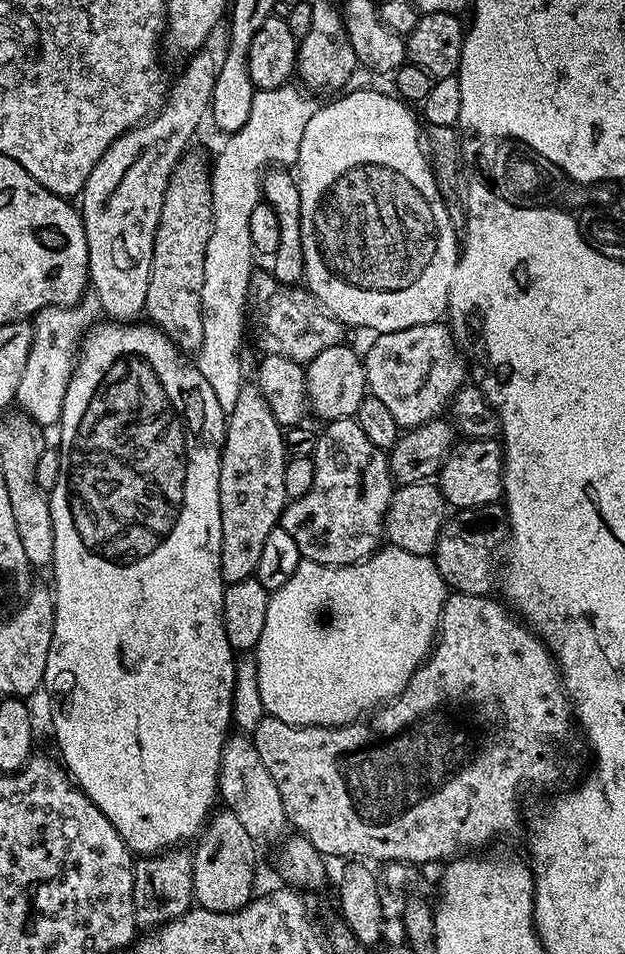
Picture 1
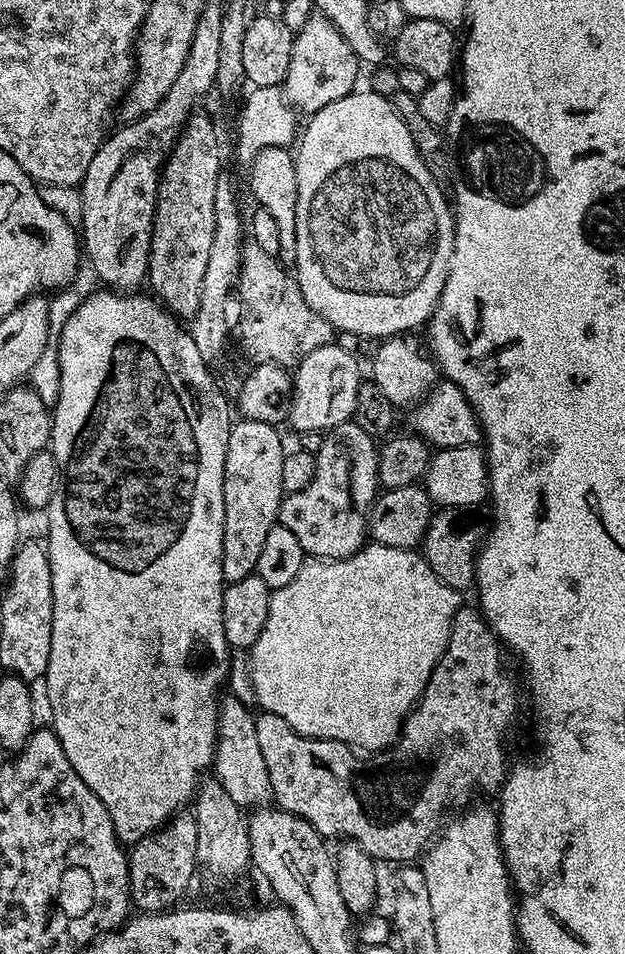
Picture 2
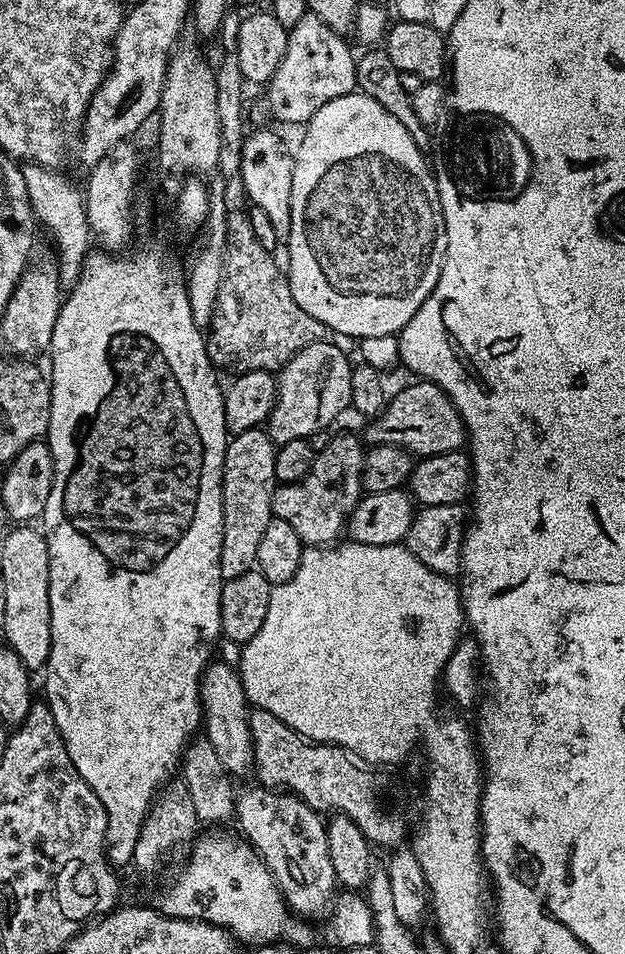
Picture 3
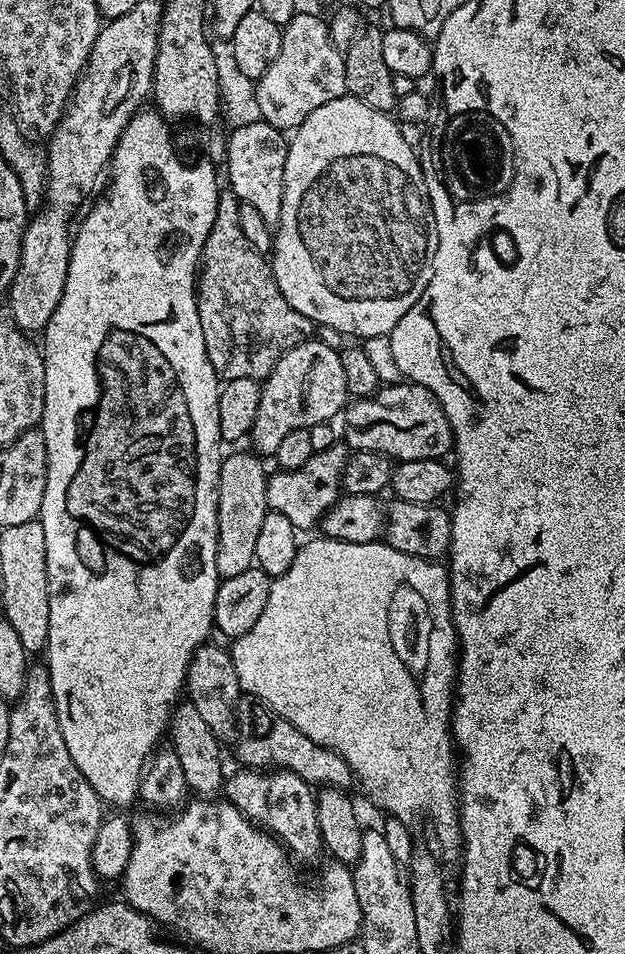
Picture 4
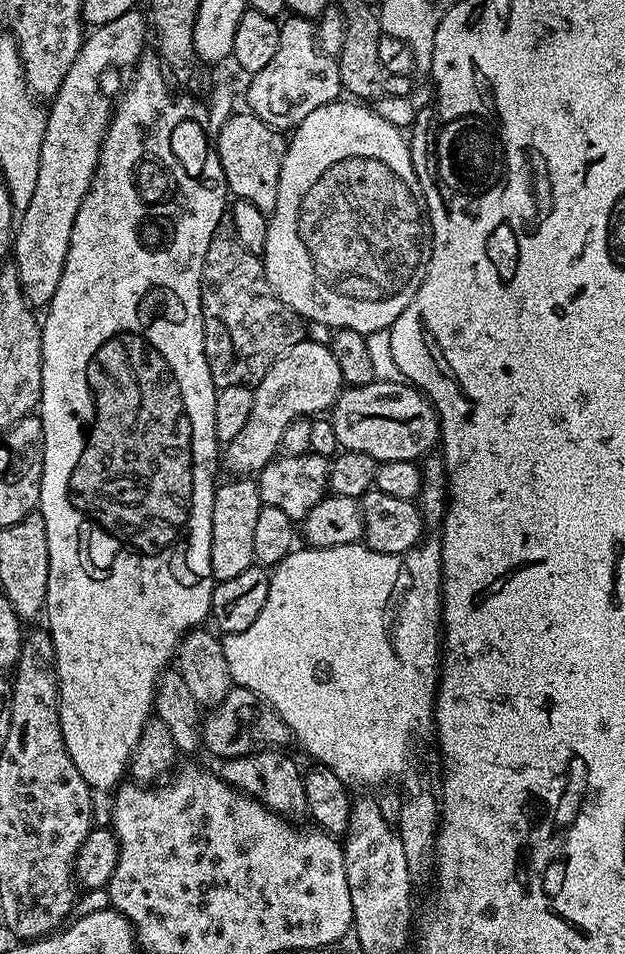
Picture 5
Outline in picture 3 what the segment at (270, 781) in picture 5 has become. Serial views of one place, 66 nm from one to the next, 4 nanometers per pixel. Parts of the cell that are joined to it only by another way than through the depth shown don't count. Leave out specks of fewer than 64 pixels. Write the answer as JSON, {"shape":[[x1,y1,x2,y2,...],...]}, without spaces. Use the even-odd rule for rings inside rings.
{"shape":[[255,787,237,795,234,820,240,823,239,835,264,859,285,902,297,916,323,917,338,892,334,866,330,862,330,845,326,843,325,817,291,792]]}

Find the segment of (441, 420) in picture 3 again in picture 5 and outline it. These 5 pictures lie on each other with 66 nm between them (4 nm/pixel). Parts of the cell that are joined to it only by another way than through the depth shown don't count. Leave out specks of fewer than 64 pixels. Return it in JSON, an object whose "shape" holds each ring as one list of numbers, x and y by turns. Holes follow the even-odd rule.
{"shape":[[377,378,366,386,345,387,332,403,330,419,343,451,368,454,377,462,419,461,437,447,440,439,440,420,432,401,419,388,396,378]]}

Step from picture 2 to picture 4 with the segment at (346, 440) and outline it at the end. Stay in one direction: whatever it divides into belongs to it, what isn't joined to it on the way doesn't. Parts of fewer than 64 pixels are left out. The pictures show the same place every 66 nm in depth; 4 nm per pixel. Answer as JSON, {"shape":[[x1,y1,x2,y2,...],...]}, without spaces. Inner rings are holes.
{"shape":[[337,442,330,446,330,450,313,452,310,462,298,466,298,470,281,468,273,471,266,486,266,502,269,509,283,514,289,522,294,522,297,530,315,529,342,495,343,472,346,470,349,455,348,445]]}

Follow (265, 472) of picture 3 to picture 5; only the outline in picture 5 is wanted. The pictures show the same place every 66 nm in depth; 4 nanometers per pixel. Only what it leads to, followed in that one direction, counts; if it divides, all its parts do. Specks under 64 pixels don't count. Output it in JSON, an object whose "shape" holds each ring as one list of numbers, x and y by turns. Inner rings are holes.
{"shape":[[228,478,214,494,214,518,212,519,212,541,210,542,210,566,213,581,234,578,242,570,253,567,254,529,258,523,260,485,252,478]]}

